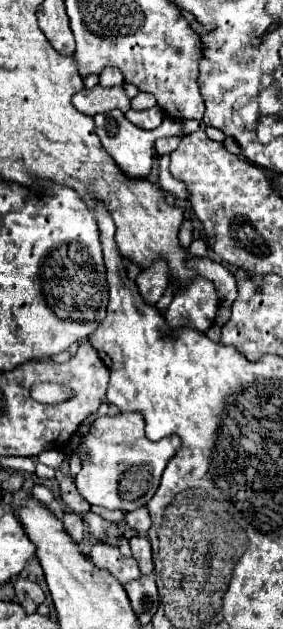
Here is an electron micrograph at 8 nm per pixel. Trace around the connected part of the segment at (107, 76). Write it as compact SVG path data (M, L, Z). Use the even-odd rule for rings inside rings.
M108 66L108 68L104 68L100 72L100 84L102 86L118 86L118 84L124 84L124 78L122 78L122 74L120 74L118 68Z

